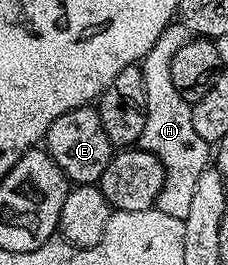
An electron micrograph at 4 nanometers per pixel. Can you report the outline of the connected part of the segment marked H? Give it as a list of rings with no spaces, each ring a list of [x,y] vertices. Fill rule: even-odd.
[[[171,22],[156,38],[156,46],[148,50],[148,54],[140,61],[144,74],[144,94],[146,95],[146,117],[144,118],[144,134],[140,134],[137,147],[148,154],[156,154],[164,166],[164,186],[158,195],[157,207],[164,210],[171,218],[188,218],[188,210],[192,203],[192,194],[196,191],[196,182],[200,182],[200,174],[204,172],[212,160],[211,145],[206,143],[192,126],[190,113],[191,101],[183,98],[172,86],[172,54],[187,44],[192,34],[180,22]]]

